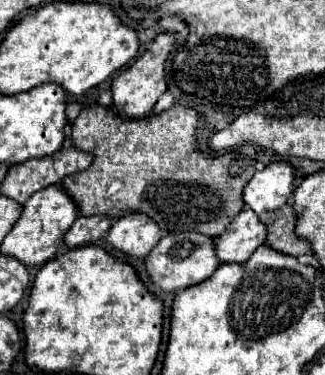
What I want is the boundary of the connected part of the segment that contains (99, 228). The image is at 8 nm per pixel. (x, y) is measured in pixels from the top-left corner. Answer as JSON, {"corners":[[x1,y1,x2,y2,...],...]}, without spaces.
{"corners":[[92,215,92,217,78,217,76,223,66,231,64,243,68,247,80,247,96,243,98,239,106,237,106,231,110,229,112,219,106,219,106,215]]}

